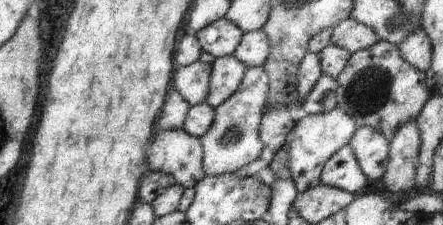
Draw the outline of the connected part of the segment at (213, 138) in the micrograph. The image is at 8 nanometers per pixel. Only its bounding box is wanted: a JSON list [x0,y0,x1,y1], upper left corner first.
[200,67,268,176]

